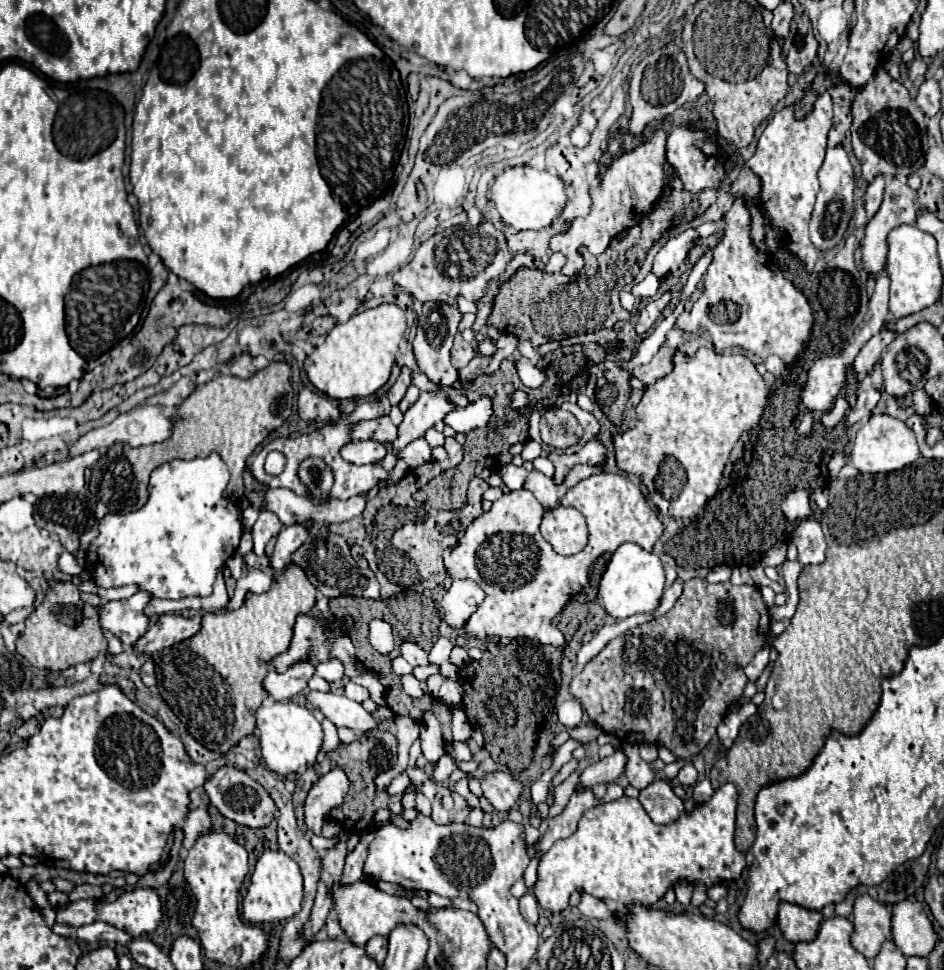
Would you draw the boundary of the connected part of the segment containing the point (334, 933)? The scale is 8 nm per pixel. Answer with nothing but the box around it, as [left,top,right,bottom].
[325,910,345,938]

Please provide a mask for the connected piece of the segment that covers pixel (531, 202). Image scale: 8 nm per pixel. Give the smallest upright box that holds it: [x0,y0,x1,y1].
[491,166,567,230]

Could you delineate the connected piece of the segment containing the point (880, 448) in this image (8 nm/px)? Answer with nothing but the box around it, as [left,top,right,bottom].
[849,414,919,474]

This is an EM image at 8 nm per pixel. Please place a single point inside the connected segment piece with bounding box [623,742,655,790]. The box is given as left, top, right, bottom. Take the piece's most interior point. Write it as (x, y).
(640, 774)

